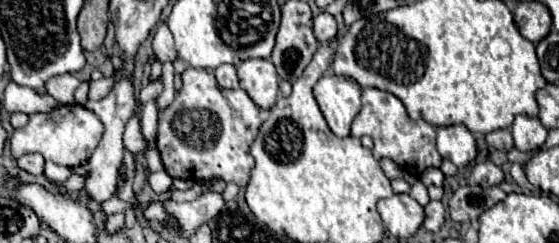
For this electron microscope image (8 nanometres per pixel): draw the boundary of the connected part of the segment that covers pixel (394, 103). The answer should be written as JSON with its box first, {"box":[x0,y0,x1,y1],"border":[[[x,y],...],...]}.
{"box":[352,88,442,176],"border":[[[376,88],[362,90],[362,108],[352,122],[352,136],[370,136],[374,140],[374,158],[392,158],[406,172],[420,176],[428,166],[440,166],[442,156],[436,150],[436,128],[424,120],[410,120],[402,100]]]}

